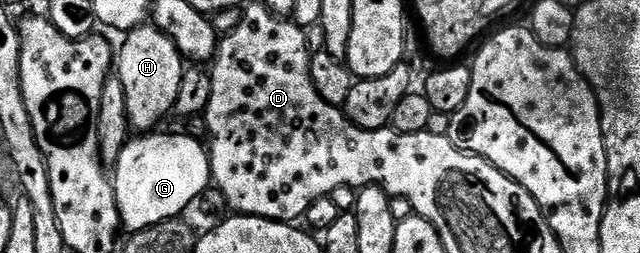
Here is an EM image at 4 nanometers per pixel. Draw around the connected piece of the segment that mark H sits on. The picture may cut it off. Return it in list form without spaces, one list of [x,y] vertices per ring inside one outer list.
[[[143,23],[137,29],[131,29],[125,34],[122,46],[116,49],[116,75],[120,83],[124,83],[124,99],[128,107],[128,119],[131,130],[134,131],[154,131],[166,116],[174,113],[176,95],[180,95],[180,79],[184,68],[184,58],[181,51],[164,35],[155,29],[153,24]]]

